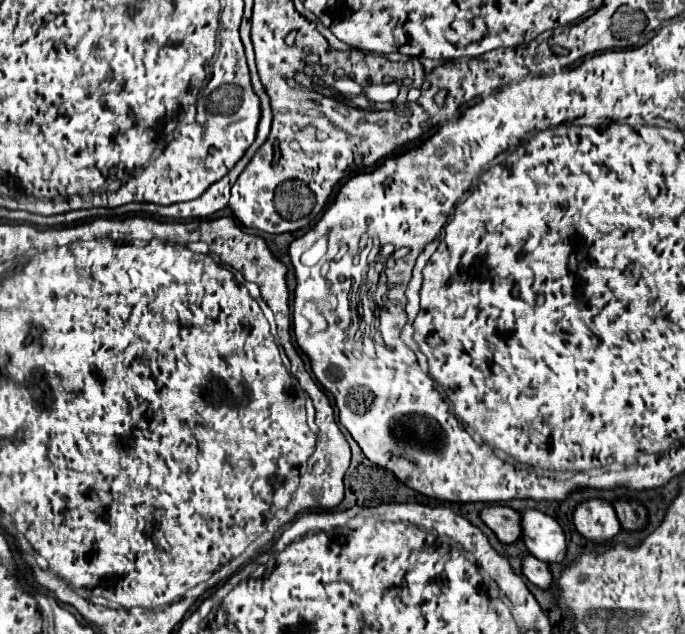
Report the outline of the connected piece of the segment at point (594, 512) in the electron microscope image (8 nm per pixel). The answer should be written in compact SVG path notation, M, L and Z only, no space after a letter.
M602 500L578 504L574 512L574 524L586 540L596 544L608 544L620 532L614 508Z

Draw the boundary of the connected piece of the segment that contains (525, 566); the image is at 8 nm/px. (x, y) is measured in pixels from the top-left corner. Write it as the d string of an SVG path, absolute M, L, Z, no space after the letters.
M526 556L524 562L522 562L522 572L524 576L538 588L542 590L548 590L552 584L554 584L554 578L552 578L552 572L550 572L550 566L542 560L536 560L534 556Z

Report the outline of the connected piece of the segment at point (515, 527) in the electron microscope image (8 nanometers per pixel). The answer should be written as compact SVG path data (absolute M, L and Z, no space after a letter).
M488 506L482 510L482 520L504 544L514 544L522 536L522 516L508 506Z

